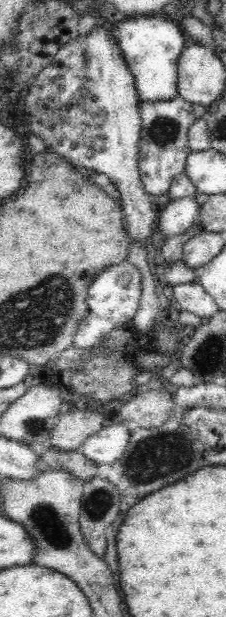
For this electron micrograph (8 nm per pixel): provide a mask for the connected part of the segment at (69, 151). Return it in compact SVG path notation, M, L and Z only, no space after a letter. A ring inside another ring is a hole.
M98 23L92 32L78 35L73 41L64 44L55 54L53 61L48 63L48 66L45 66L29 84L24 104L16 107L21 120L28 122L28 128L36 137L42 138L48 150L57 153L68 161L70 166L95 170L110 178L121 193L120 205L126 235L132 239L132 243L146 244L154 230L156 212L148 199L149 194L144 192L139 177L138 143L142 131L139 104L134 77L122 57L115 33L108 32Z

